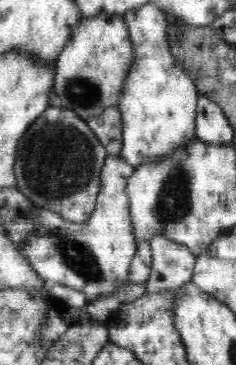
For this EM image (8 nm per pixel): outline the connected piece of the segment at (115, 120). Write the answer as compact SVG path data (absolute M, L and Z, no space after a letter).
M119 106L104 108L87 124L102 142L102 146L106 148L106 155L114 153L119 156L122 147L122 122Z

